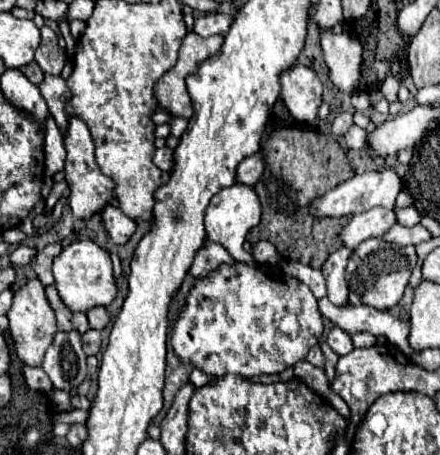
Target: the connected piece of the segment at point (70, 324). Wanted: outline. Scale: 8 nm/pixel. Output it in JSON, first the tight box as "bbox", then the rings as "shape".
{"bbox":[47,285,89,335],"shape":[[[49,285],[47,289],[47,299],[57,315],[57,325],[59,325],[59,331],[79,331],[81,335],[89,329],[89,323],[87,323],[87,315],[85,313],[71,313],[65,303],[59,299],[57,291],[53,285]]]}

